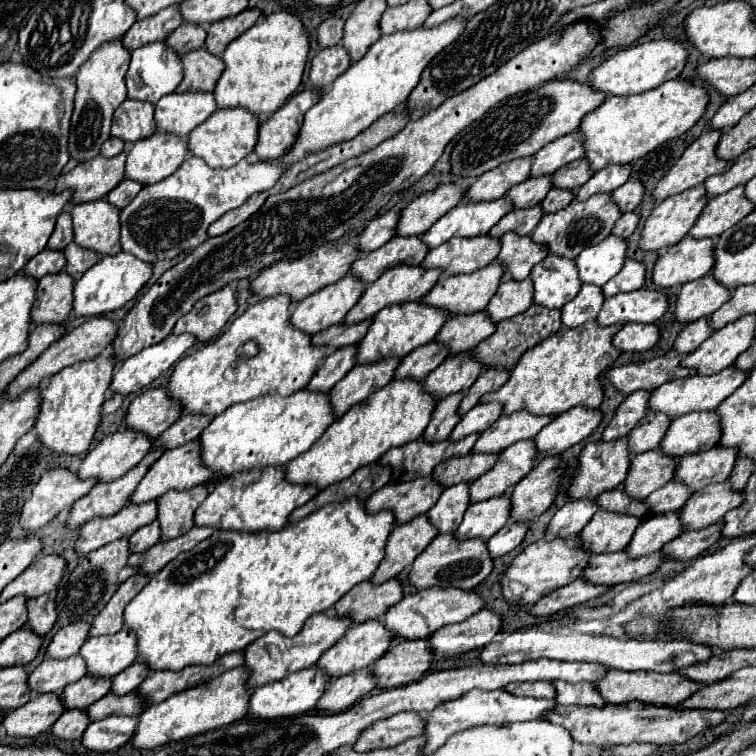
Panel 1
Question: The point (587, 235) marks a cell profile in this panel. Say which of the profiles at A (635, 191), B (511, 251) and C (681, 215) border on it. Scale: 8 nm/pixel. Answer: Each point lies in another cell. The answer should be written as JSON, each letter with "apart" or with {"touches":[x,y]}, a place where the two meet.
{"A":{"touches":[615,204]},"B":{"touches":[540,244]},"C":"apart"}

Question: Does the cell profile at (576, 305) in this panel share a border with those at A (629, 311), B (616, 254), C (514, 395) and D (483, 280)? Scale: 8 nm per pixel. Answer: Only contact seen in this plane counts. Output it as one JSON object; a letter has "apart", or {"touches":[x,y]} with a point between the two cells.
{"A":{"touches":[599,309]},"B":{"touches":[592,284]},"C":{"touches":[577,326]},"D":"apart"}

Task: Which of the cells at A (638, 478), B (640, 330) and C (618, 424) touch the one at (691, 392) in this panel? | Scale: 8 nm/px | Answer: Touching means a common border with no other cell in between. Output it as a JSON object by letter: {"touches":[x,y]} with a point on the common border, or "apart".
{"A":"apart","B":"apart","C":{"touches":[647,401]}}

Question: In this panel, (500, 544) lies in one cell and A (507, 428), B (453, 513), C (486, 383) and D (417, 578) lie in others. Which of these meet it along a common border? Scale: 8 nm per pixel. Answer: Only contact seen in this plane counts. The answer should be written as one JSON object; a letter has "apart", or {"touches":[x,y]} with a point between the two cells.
{"A":"apart","B":"apart","C":"apart","D":{"touches":[487,550]}}

